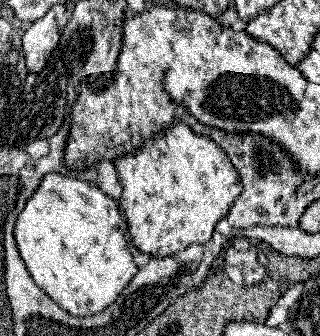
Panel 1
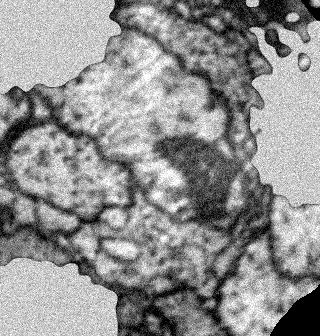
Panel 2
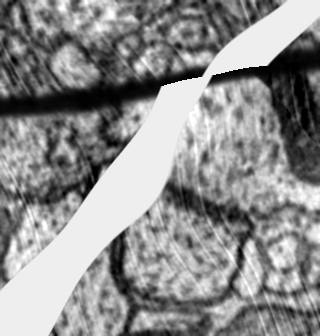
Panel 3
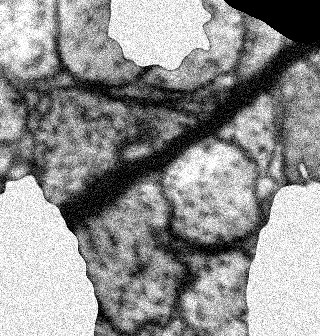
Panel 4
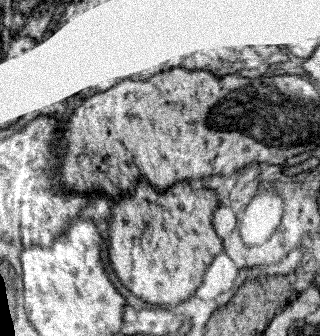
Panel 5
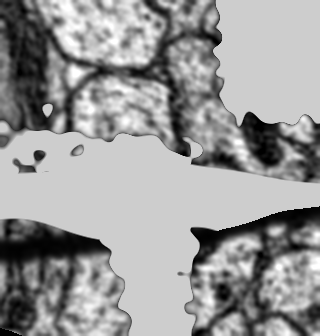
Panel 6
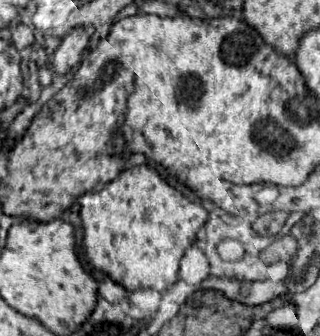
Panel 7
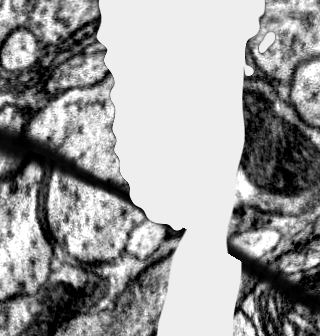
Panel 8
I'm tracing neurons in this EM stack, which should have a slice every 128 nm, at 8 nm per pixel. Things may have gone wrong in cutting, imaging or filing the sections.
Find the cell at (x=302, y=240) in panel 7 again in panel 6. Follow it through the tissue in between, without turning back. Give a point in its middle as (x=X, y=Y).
(x=14, y=311)

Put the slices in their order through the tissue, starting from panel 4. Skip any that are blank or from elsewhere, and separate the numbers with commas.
4, 2, 5, 8, 3, 7, 6, 1

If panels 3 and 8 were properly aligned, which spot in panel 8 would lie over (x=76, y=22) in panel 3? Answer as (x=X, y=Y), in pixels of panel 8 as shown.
(x=32, y=20)

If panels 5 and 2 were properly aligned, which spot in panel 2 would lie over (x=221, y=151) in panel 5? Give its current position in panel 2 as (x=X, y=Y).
(x=168, y=185)

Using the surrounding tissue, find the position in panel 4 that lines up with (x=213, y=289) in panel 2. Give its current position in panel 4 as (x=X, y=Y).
(x=220, y=74)

